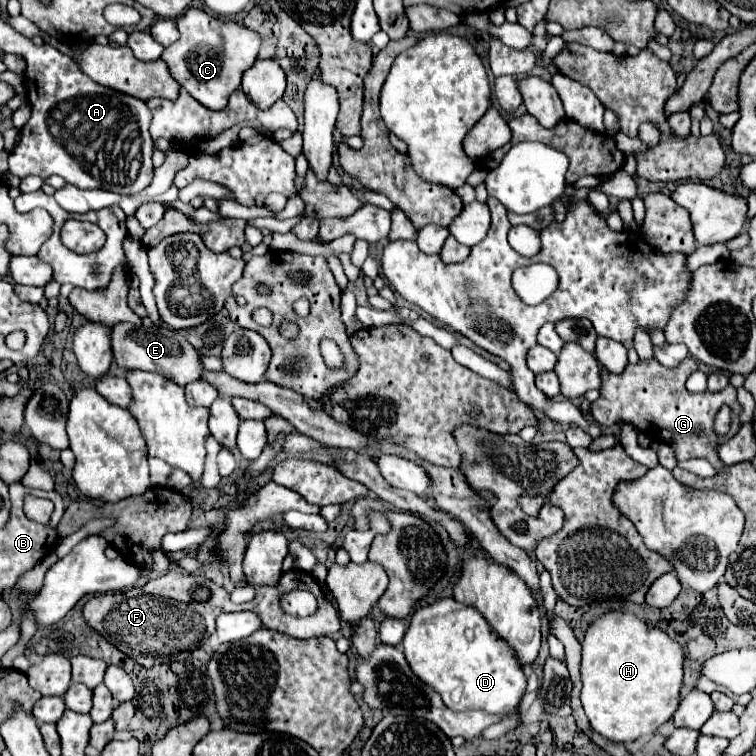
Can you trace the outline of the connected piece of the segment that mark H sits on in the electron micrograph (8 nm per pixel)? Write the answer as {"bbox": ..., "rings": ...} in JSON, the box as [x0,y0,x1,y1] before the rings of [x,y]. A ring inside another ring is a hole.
{"bbox":[581,611,683,741],"rings":[[[611,611],[593,621],[585,633],[581,681],[581,703],[585,715],[591,721],[591,727],[611,741],[635,741],[641,735],[653,735],[675,715],[679,707],[679,689],[683,683],[683,649],[661,629],[647,625],[639,617],[631,613]]]}

